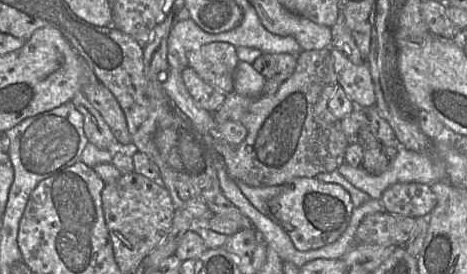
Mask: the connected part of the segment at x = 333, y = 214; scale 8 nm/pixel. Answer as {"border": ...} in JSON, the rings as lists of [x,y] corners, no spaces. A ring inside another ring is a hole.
{"border":[[[298,177],[283,185],[283,190],[269,201],[272,220],[289,235],[300,251],[321,248],[336,241],[347,228],[354,205],[350,194],[337,183]]]}

